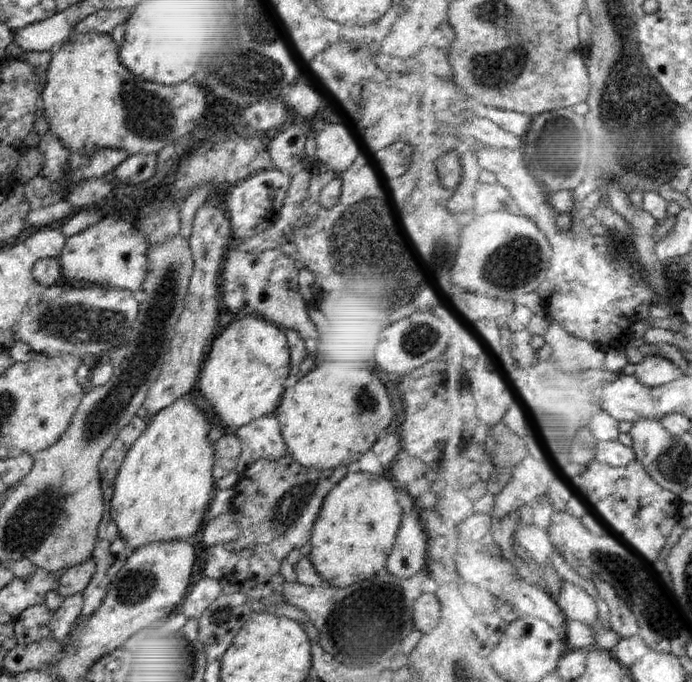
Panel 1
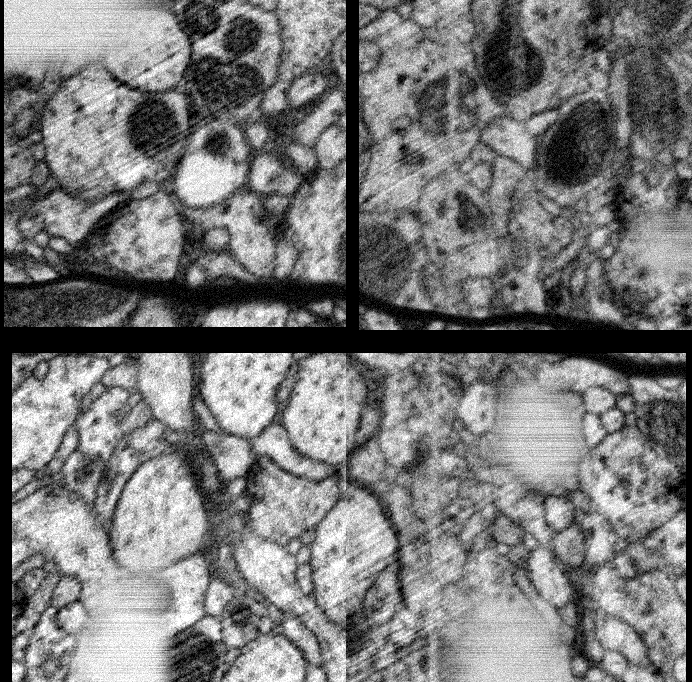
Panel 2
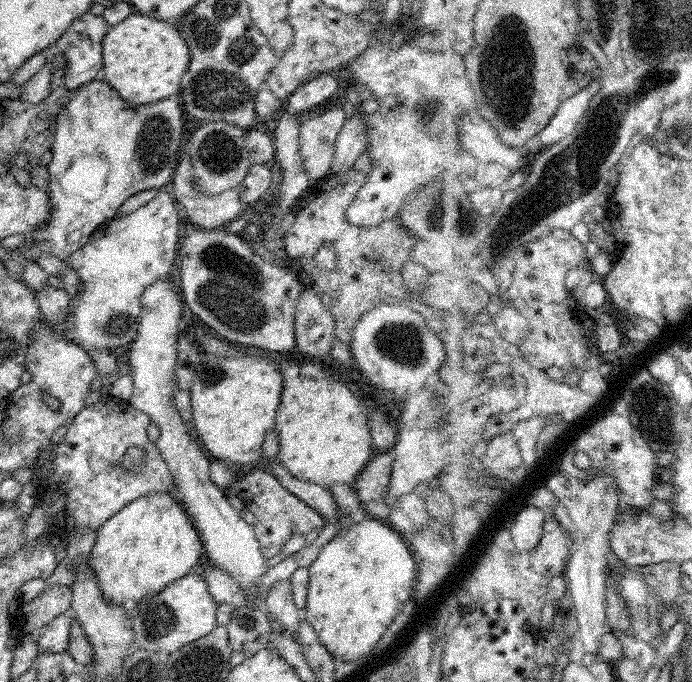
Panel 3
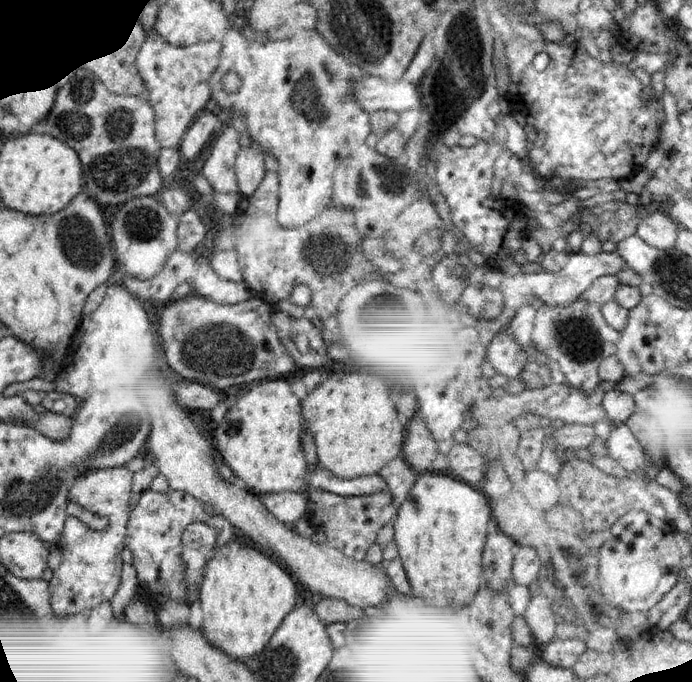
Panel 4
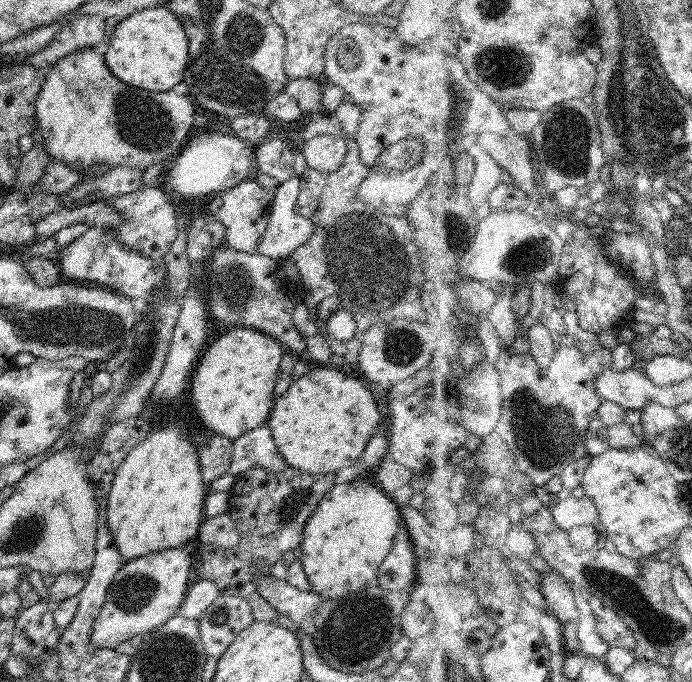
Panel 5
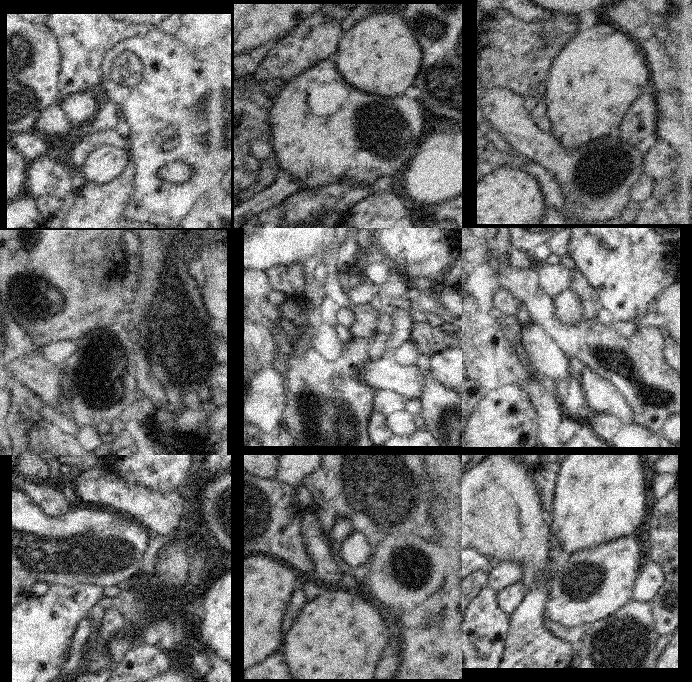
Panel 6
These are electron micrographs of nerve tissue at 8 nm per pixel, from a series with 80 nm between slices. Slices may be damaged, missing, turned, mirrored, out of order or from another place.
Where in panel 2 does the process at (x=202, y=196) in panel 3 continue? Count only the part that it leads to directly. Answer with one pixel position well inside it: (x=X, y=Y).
(x=244, y=217)

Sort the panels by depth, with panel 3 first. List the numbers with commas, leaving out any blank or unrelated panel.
3, 4, 2, 6, 5, 1

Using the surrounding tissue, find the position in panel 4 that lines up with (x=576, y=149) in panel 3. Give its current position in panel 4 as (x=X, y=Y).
(x=453, y=61)

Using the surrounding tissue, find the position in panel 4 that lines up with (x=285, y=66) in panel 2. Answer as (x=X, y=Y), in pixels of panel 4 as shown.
(x=169, y=128)

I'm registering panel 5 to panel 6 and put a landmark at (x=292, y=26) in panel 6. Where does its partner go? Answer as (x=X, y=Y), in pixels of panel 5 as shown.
(x=59, y=22)

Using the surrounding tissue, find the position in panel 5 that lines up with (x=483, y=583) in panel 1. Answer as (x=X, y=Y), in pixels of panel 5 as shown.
(x=473, y=590)

